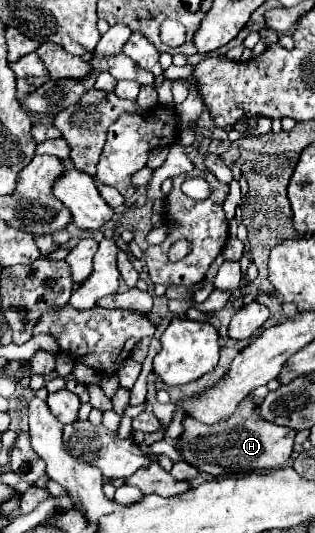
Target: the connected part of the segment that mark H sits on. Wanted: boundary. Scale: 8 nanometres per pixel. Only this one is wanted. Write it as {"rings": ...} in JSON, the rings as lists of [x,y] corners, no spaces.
{"rings":[[[247,396],[237,410],[227,418],[219,420],[211,426],[185,416],[183,432],[177,440],[177,450],[183,460],[195,466],[201,472],[211,476],[235,474],[235,472],[249,472],[261,468],[279,468],[285,466],[293,452],[293,438],[295,430],[287,430],[285,426],[275,426],[257,414],[257,402],[253,396]]]}

